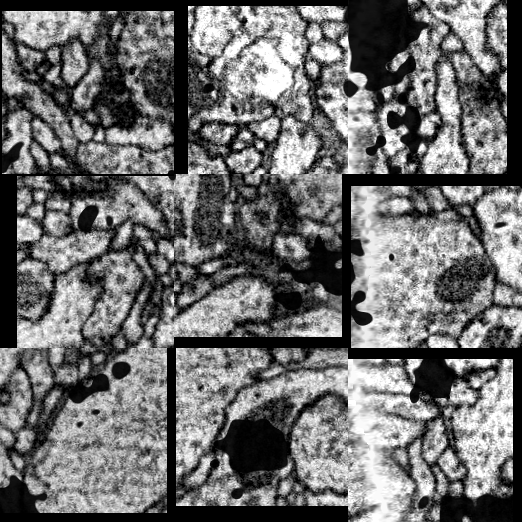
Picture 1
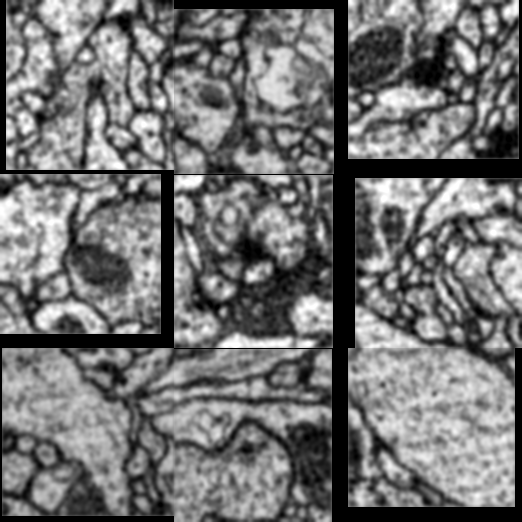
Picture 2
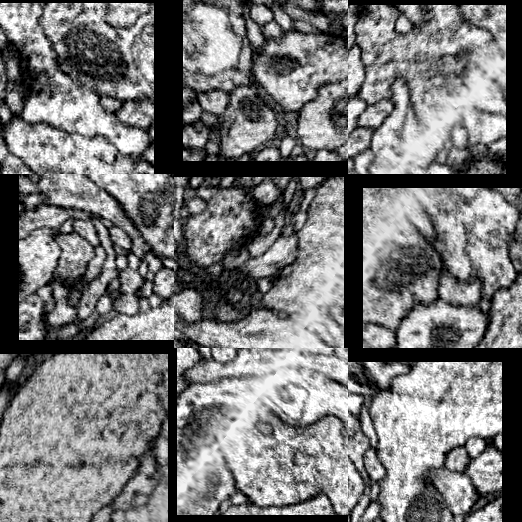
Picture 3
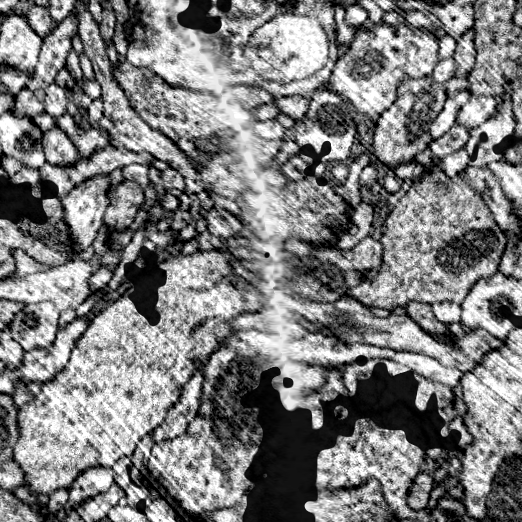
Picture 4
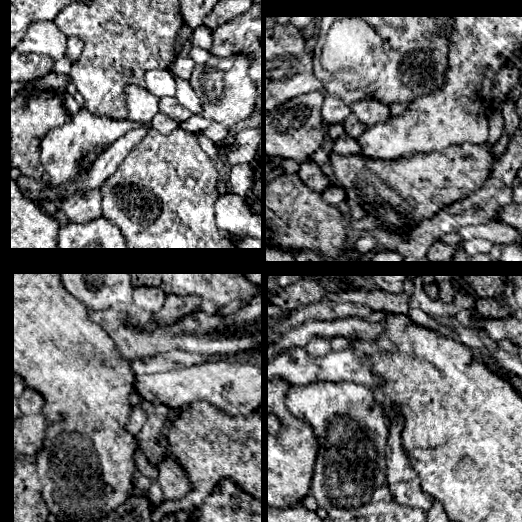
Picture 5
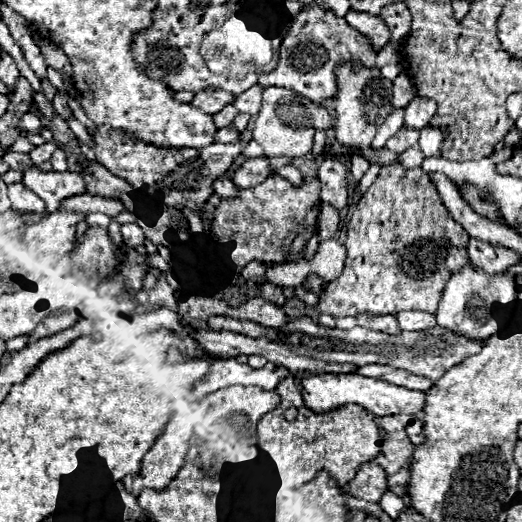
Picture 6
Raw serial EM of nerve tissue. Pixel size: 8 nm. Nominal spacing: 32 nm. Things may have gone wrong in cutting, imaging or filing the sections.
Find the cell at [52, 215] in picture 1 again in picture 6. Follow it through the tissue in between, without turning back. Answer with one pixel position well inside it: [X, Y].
[23, 201]

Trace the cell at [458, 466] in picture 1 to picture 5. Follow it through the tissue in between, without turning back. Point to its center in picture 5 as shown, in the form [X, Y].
[138, 418]

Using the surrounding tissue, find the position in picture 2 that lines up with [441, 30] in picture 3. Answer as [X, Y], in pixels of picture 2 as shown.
[51, 71]

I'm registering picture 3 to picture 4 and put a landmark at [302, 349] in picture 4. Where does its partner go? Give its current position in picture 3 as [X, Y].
[236, 368]

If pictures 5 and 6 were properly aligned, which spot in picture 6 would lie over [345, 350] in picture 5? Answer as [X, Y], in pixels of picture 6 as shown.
[236, 363]

